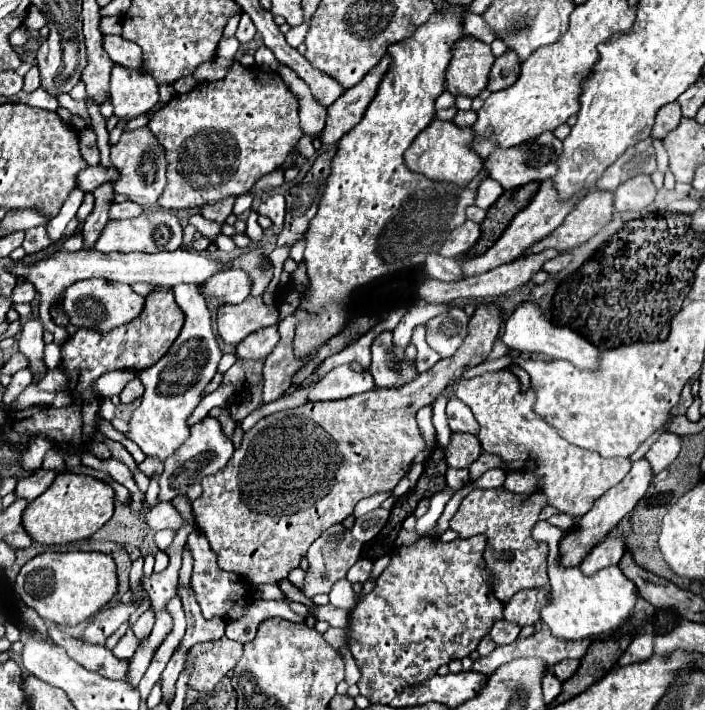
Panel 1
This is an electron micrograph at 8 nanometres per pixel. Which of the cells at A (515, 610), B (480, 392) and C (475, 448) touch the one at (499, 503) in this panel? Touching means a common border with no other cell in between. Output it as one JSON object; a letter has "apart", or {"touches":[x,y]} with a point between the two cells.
{"A":{"touches":[525,588]},"B":{"touches":[545,495]},"C":"apart"}

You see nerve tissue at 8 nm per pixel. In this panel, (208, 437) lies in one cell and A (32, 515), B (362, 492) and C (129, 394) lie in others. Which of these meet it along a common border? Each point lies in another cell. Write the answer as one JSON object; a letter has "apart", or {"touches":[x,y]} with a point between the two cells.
{"A":"apart","B":{"touches":[220,470]},"C":"apart"}

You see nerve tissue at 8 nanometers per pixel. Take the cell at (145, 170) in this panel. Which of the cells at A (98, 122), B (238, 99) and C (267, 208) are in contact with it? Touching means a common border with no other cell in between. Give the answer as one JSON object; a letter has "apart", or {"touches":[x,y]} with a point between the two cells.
{"A":{"touches":[109,156]},"B":{"touches":[165,160]},"C":"apart"}

